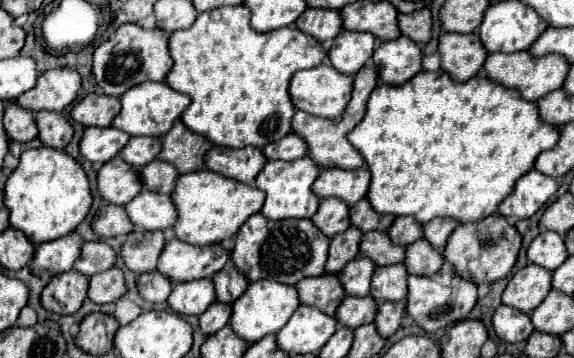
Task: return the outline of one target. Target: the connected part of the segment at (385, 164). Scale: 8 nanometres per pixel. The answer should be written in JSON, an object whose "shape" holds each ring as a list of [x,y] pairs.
{"shape":[[[440,70],[440,72],[418,72],[412,80],[408,80],[402,86],[388,86],[388,84],[376,86],[368,98],[364,118],[360,120],[360,124],[352,132],[348,132],[348,140],[362,154],[362,158],[366,162],[366,168],[370,172],[370,186],[368,186],[366,200],[372,204],[372,208],[378,214],[414,216],[418,224],[424,224],[432,218],[452,218],[452,220],[458,220],[462,224],[468,224],[468,222],[474,224],[474,222],[484,220],[492,212],[496,212],[498,204],[504,200],[504,196],[508,196],[514,182],[534,166],[534,160],[540,152],[554,148],[554,144],[558,142],[558,128],[540,120],[536,102],[522,100],[518,96],[518,92],[508,90],[504,86],[496,86],[486,76],[474,76],[468,82],[452,82],[450,76]]]}

